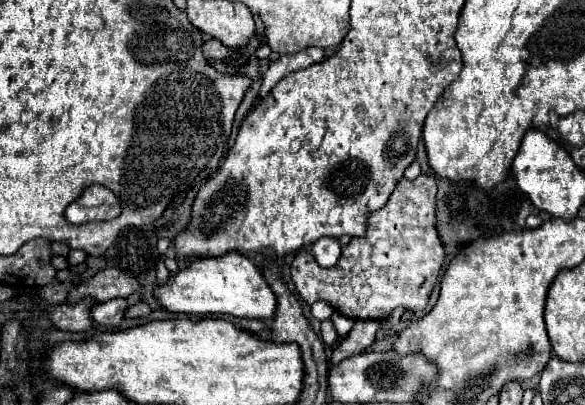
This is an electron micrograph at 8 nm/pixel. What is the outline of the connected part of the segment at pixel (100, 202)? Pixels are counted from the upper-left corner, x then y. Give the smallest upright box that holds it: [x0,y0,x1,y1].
[64,184,120,222]

